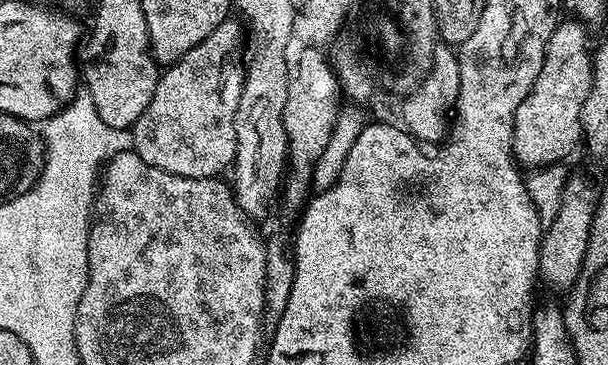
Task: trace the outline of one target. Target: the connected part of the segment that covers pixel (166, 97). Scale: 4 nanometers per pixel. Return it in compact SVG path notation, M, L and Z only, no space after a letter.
M228 18L205 38L189 54L170 65L160 75L157 90L146 101L147 109L133 120L133 151L149 166L157 166L174 176L185 178L219 178L223 171L235 162L235 107L239 104L239 92L243 89L245 69L241 63L241 49L245 44L245 32L240 21Z

